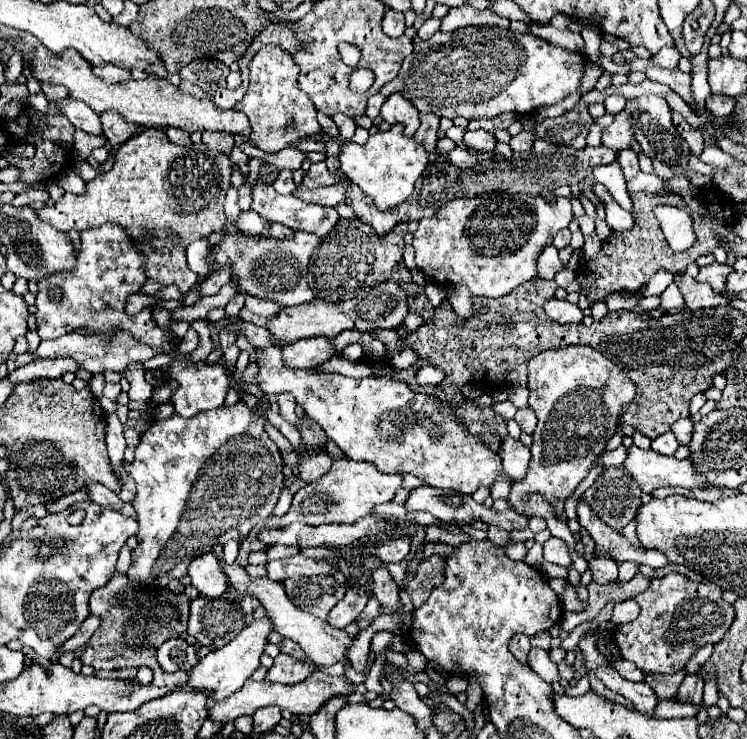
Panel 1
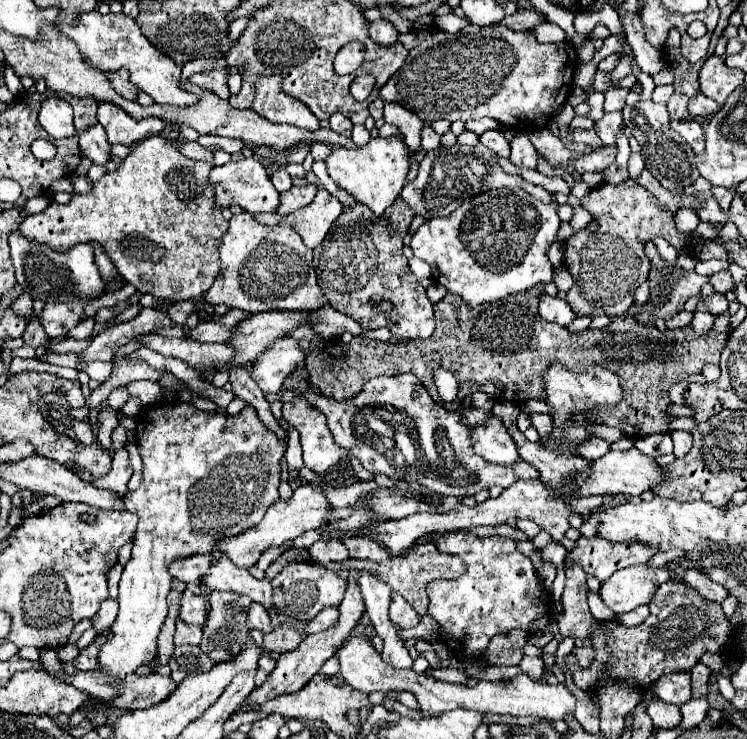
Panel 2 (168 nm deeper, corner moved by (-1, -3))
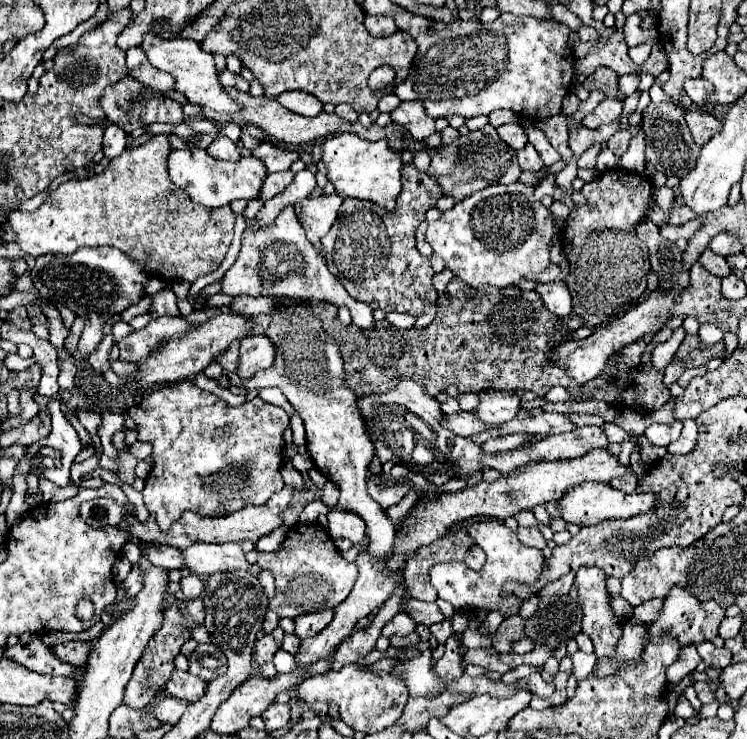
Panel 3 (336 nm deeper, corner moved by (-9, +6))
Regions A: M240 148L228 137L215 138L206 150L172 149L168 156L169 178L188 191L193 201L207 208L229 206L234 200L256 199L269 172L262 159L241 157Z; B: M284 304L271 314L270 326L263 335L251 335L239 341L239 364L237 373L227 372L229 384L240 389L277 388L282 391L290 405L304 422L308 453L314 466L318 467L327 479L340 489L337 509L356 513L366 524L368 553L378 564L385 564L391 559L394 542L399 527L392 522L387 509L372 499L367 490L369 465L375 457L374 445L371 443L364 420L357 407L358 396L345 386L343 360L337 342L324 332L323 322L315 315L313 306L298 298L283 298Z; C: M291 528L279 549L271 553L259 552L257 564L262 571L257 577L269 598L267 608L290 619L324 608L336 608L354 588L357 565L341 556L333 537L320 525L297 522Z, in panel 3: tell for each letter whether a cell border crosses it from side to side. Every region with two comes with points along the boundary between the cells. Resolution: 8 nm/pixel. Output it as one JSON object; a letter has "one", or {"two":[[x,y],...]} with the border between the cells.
{"A":{"two":[[205,151],[222,160],[235,161],[241,158]]},"B":{"two":[[265,334],[276,350],[272,365],[256,372],[247,379],[242,379],[237,373]]},"C":{"two":[[262,570],[267,569],[275,580],[275,593],[269,600]]}}

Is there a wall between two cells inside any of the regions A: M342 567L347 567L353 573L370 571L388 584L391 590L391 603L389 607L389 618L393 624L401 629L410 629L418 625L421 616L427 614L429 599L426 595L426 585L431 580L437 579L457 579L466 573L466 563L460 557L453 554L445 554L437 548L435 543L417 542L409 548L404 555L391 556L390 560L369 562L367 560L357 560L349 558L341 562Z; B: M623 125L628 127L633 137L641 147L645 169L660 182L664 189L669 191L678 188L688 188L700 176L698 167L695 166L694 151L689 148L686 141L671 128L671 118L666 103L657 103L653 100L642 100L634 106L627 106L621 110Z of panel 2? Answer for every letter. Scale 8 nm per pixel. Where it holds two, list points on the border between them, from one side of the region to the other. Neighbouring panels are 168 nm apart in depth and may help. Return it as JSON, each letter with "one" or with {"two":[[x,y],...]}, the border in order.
{"A":{"two":[[393,591],[399,593],[420,617]]},"B":"one"}

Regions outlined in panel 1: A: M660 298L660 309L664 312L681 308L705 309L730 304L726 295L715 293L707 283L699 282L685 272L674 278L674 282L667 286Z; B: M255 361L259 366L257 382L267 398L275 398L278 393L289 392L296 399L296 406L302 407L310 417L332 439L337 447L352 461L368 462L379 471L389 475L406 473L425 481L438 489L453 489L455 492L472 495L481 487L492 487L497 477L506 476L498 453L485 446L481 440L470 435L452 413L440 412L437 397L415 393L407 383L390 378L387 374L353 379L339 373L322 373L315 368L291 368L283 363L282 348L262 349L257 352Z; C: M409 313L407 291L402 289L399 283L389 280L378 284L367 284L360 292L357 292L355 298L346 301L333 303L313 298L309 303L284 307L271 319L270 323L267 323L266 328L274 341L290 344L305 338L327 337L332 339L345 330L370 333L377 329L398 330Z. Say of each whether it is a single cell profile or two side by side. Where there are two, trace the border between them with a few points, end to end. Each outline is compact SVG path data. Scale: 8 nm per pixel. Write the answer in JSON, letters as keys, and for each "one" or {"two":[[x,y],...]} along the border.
{"A":{"two":[[674,282],[680,290],[684,307]]},"B":"one","C":"one"}

